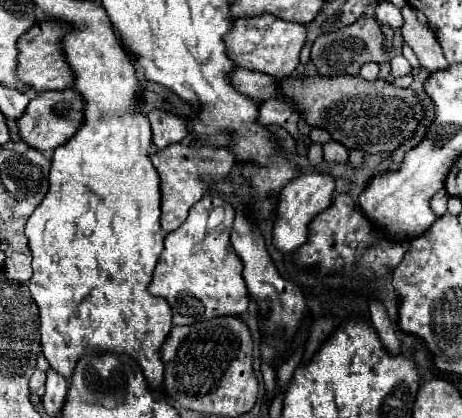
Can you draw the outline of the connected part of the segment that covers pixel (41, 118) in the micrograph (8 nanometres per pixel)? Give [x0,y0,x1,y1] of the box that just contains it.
[18,89,84,151]

